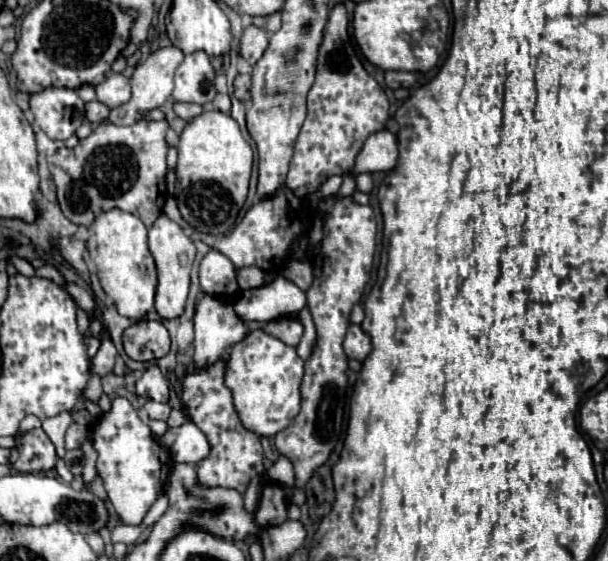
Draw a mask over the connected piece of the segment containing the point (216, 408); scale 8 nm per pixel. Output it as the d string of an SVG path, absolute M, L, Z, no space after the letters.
M219 359L209 367L193 369L183 377L181 407L187 411L191 421L205 433L209 439L211 453L197 463L197 483L203 487L227 487L244 494L251 479L263 475L263 447L261 437L243 427L237 417L233 397L229 387L223 383L225 361Z

